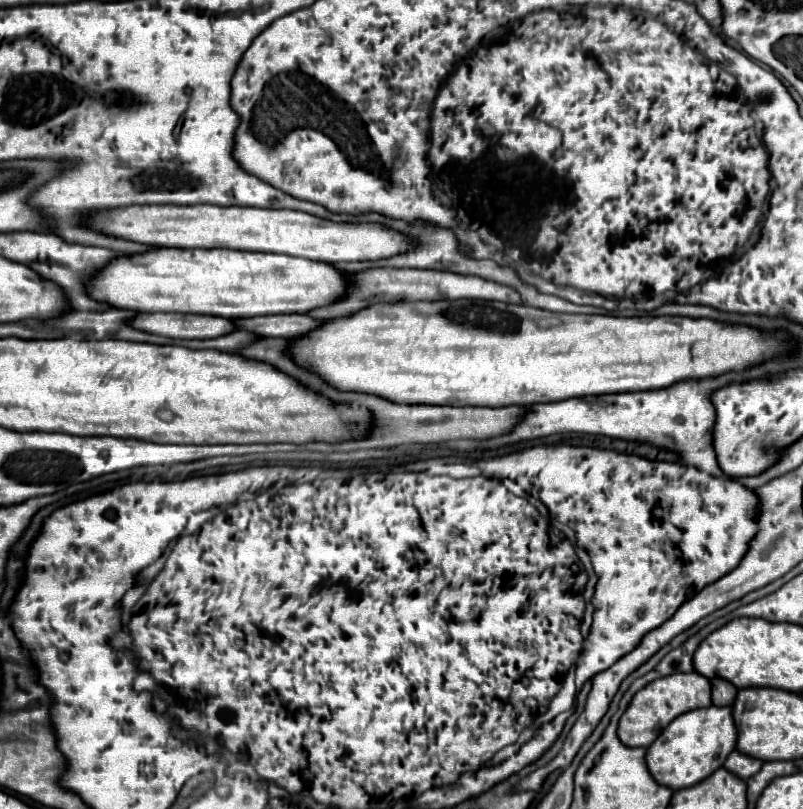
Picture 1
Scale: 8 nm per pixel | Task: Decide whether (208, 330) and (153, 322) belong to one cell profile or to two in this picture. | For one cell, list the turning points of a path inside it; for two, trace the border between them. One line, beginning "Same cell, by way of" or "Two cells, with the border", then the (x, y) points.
Same cell, by way of (204, 332)

